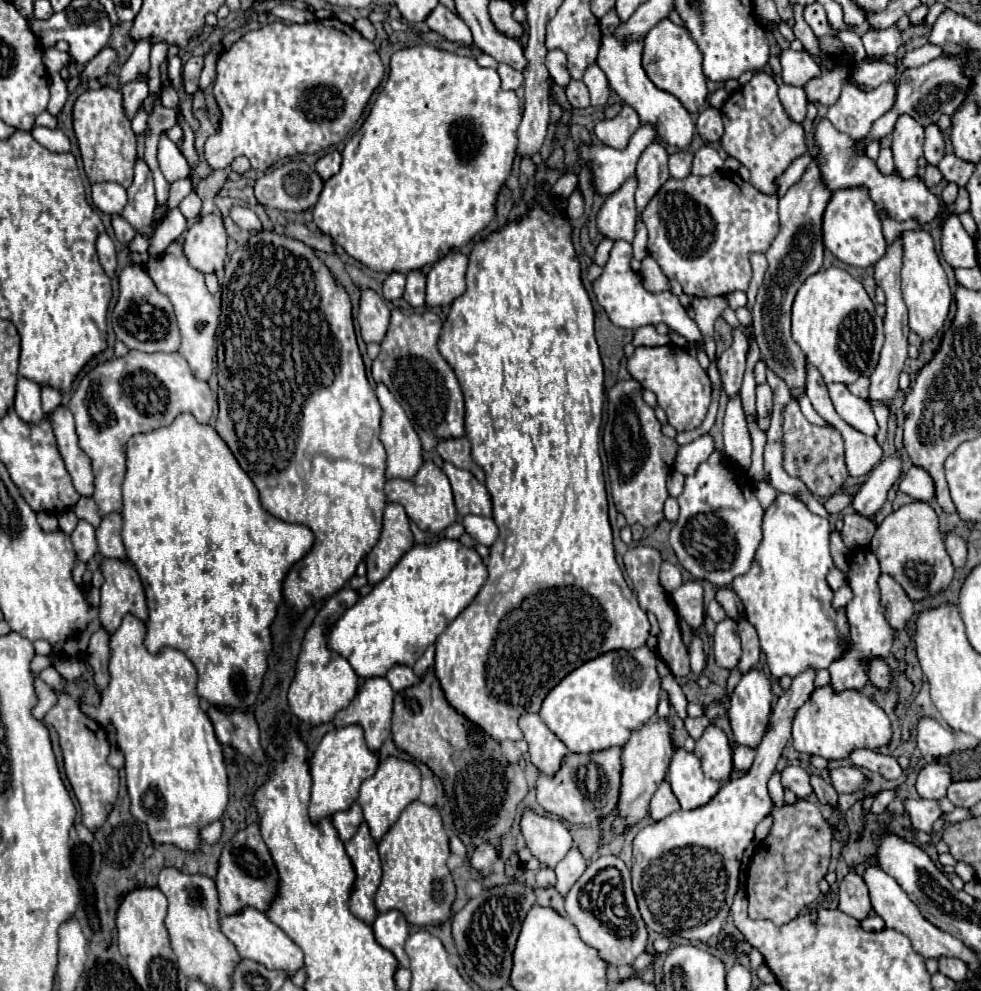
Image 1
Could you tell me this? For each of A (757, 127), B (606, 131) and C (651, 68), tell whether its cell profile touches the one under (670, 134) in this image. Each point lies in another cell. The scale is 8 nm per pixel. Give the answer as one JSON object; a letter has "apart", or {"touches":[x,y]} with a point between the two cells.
{"A":"apart","B":{"touches":[633,110]},"C":{"touches":[660,88]}}

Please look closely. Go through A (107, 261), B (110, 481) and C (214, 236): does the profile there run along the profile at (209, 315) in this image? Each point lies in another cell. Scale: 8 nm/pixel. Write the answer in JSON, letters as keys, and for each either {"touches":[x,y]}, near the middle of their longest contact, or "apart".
{"A":"apart","B":{"touches":[190,368]},"C":{"touches":[188,262]}}

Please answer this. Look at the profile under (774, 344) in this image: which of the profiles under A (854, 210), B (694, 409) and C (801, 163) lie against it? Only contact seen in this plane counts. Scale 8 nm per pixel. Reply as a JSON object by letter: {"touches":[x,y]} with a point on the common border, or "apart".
{"A":{"touches":[822,221]},"B":"apart","C":{"touches":[799,177]}}

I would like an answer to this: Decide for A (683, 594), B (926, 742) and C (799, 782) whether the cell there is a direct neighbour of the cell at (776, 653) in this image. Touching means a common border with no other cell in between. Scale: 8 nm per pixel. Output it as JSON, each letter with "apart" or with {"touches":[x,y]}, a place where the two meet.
{"A":"apart","B":"apart","C":"apart"}

